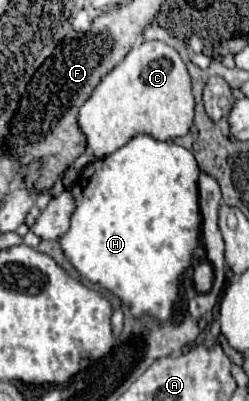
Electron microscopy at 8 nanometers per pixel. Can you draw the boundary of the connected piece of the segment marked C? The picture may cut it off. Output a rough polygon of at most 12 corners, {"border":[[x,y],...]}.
{"border":[[142,41],[100,81],[78,123],[98,159],[136,135],[194,123],[192,79]]}

